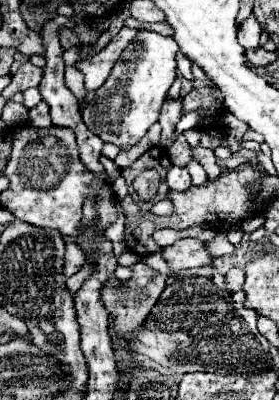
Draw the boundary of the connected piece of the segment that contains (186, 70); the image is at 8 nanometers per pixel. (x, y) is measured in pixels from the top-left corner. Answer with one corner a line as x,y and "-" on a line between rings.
177,52
177,68
179,68
179,72
181,72
181,76
183,78
187,78
187,80
193,80
193,72
191,72
191,60
183,54
183,52

